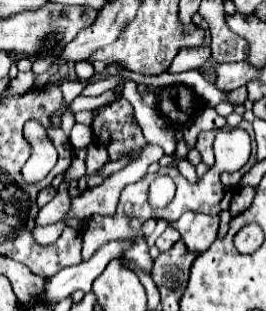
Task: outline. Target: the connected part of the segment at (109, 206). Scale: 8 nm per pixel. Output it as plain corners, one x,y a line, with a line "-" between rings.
147,146
145,150
137,152
135,160
127,168
111,174
109,178
105,178
103,184
87,188
81,196
75,196
71,200
71,208
65,214
63,222
67,224
67,220
73,220
73,218
89,220
95,214
113,216
119,204
119,196
121,196
119,192
127,184
133,184
135,180
143,178
143,174
147,174
147,166
158,162
163,156
164,152
160,146

